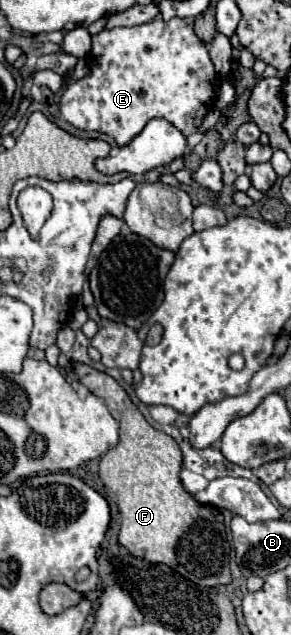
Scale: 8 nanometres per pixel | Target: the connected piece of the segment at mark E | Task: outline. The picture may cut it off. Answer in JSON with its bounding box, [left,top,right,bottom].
[59,16,215,146]

